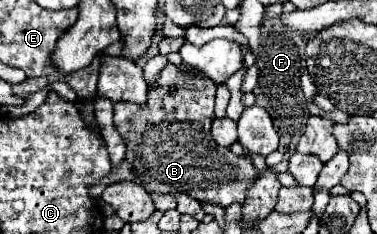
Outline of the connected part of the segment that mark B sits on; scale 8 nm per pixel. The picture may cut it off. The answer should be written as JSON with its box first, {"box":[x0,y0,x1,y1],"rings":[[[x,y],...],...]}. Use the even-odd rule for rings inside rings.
{"box":[114,64,258,208],"rings":[[[168,64],[160,72],[158,84],[158,88],[150,88],[146,108],[114,104],[114,126],[126,140],[126,160],[134,166],[138,182],[148,190],[162,194],[184,192],[222,208],[242,204],[246,190],[258,178],[258,170],[248,156],[232,154],[230,148],[214,144],[210,136],[216,84],[212,80],[194,78],[174,64]],[[186,80],[190,80],[190,88],[186,88]],[[172,84],[176,84],[176,92],[168,94]]]}

